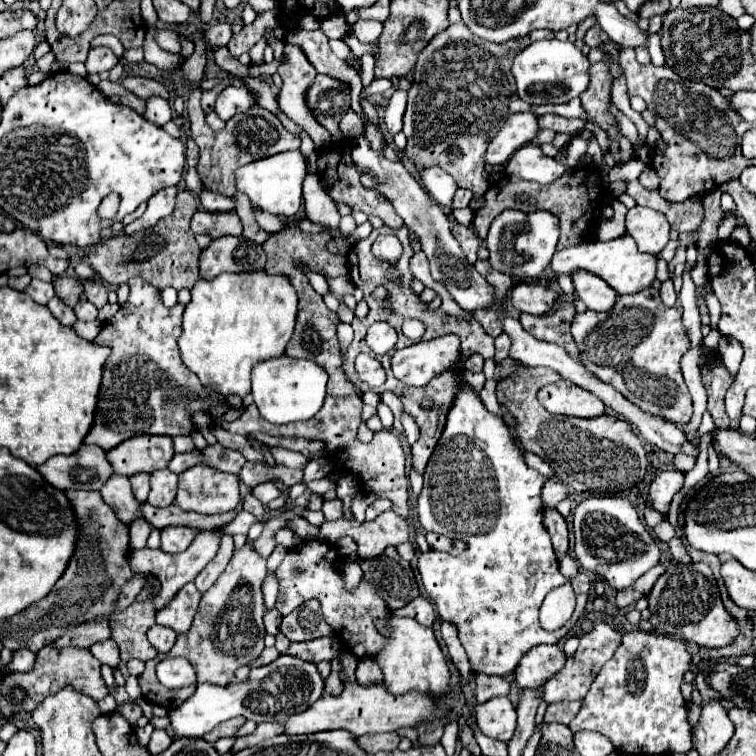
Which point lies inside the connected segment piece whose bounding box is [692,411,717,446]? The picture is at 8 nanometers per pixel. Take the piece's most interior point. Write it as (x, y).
(707, 425)

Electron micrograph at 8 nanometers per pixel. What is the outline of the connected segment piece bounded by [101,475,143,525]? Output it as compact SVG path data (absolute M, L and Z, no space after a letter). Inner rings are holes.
M111 477L103 489L101 489L101 495L103 499L113 507L113 511L117 513L117 517L131 525L135 519L143 519L143 513L141 513L141 501L135 499L133 491L131 491L131 483L127 477Z

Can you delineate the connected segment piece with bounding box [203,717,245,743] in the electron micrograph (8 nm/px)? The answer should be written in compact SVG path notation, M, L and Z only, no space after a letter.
M235 717L235 719L229 719L229 721L223 721L221 725L217 725L217 729L213 729L213 733L207 733L203 739L209 741L209 743L215 743L217 739L221 737L235 737L237 729L245 723L243 717Z

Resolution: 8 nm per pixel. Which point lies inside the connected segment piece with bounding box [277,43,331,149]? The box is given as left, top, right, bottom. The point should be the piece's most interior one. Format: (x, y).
(298, 74)

